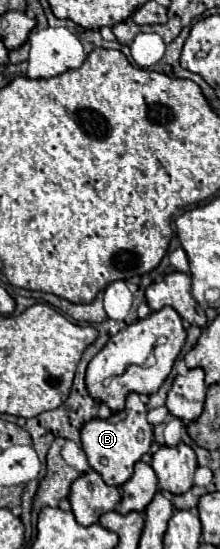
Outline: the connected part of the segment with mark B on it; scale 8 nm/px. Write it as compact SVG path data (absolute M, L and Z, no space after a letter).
M130 393L126 399L124 411L114 413L108 419L92 419L82 429L82 449L88 457L90 467L102 475L106 485L122 487L134 471L134 463L140 461L142 455L146 455L152 447L152 427L146 421L146 405L142 403L138 393Z

